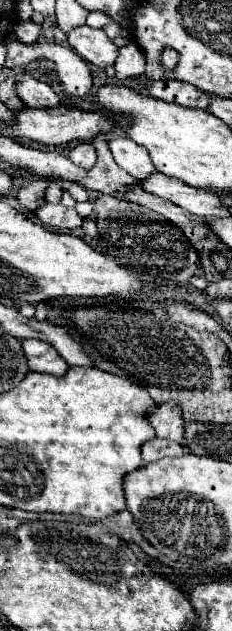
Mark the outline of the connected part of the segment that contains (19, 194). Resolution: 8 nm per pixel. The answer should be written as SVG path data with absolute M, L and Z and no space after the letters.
M34 179L28 185L22 185L16 191L16 199L28 209L28 211L36 211L42 203L44 203L44 191L48 187L46 179Z

